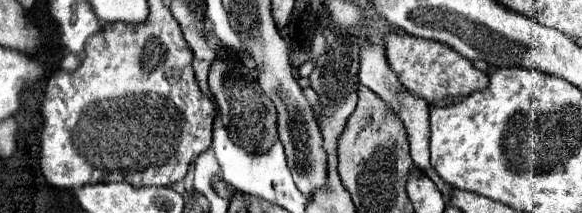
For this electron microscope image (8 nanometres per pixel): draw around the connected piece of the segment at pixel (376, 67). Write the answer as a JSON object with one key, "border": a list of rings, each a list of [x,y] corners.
{"border":[[[365,41],[361,45],[361,53],[359,53],[359,81],[369,87],[373,93],[377,93],[385,103],[389,103],[389,107],[399,115],[399,119],[403,121],[405,129],[407,129],[407,137],[409,137],[409,145],[411,145],[411,157],[415,161],[417,167],[421,167],[421,171],[435,181],[435,185],[441,189],[441,193],[447,197],[449,187],[443,185],[443,181],[435,175],[435,171],[431,171],[431,163],[429,163],[429,151],[427,151],[427,139],[429,139],[429,123],[427,123],[427,115],[429,115],[429,105],[423,103],[421,99],[411,97],[411,93],[399,85],[399,81],[395,79],[395,73],[387,67],[387,59],[385,59],[385,51],[381,45],[369,43]]]}

